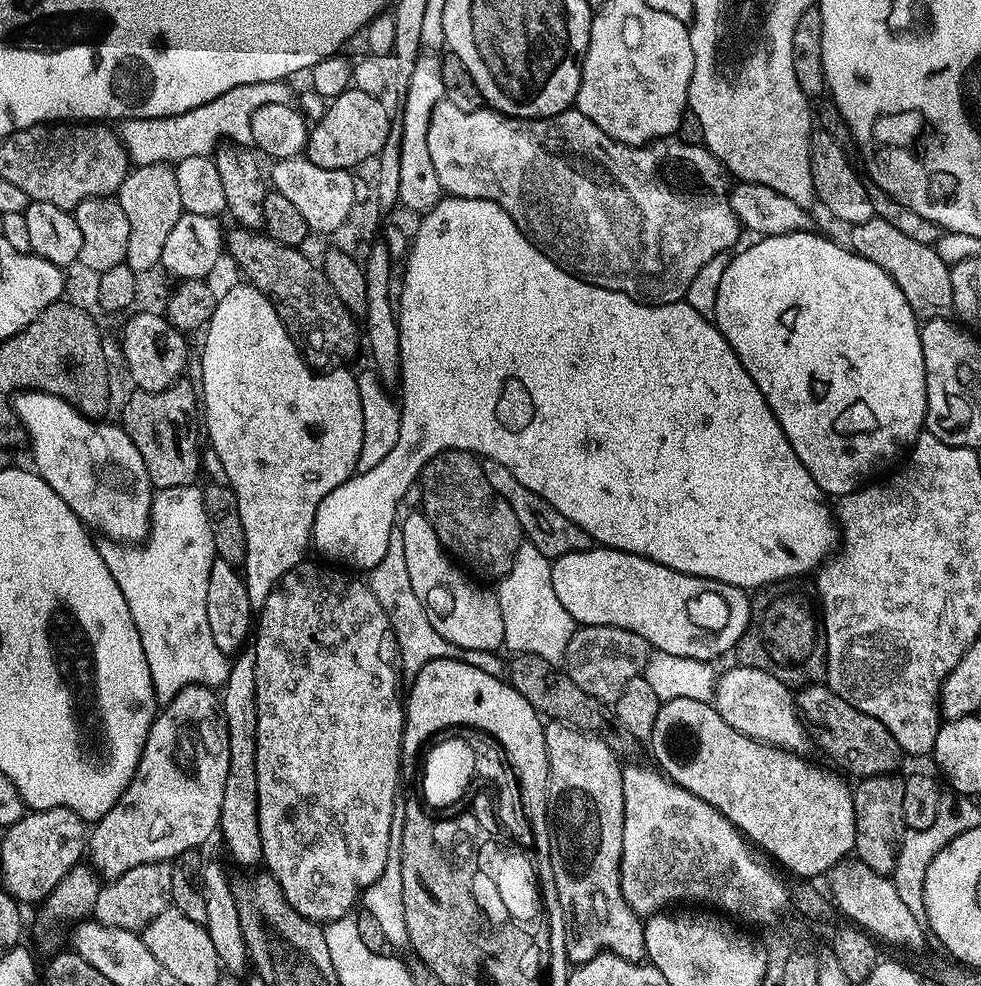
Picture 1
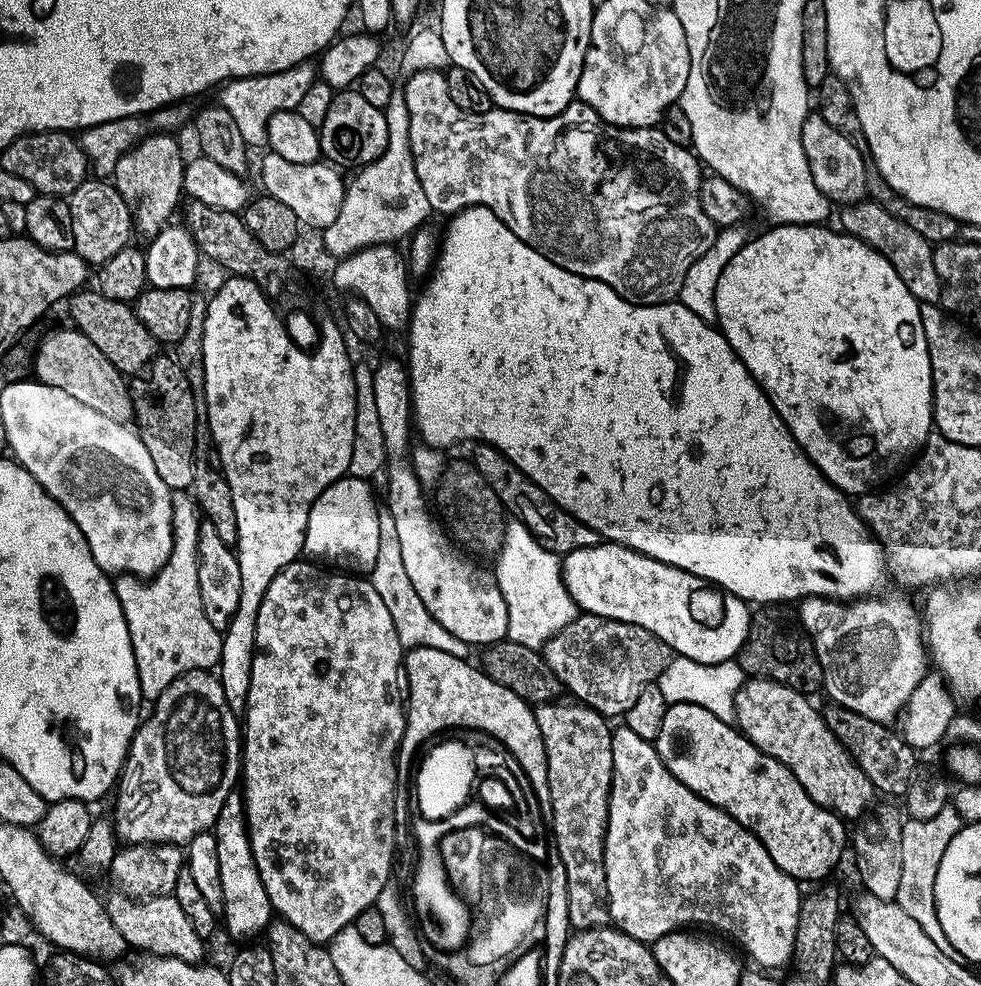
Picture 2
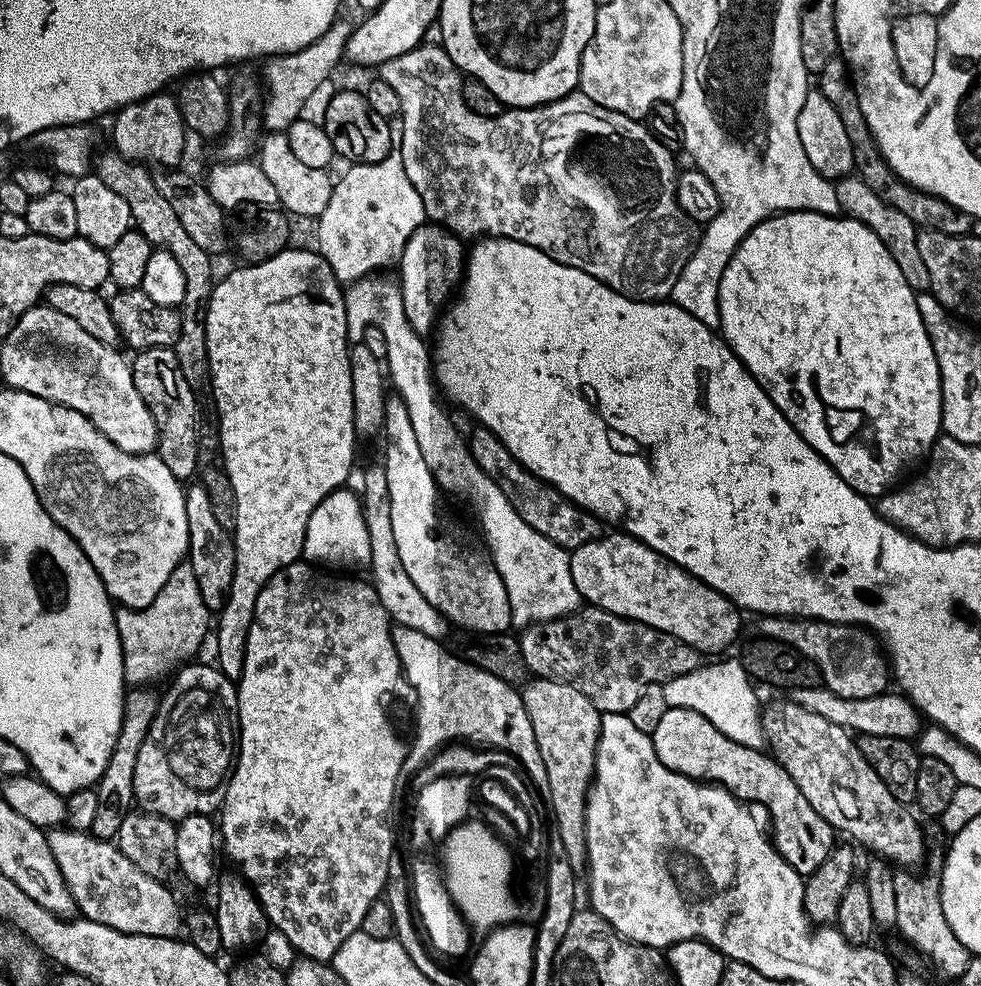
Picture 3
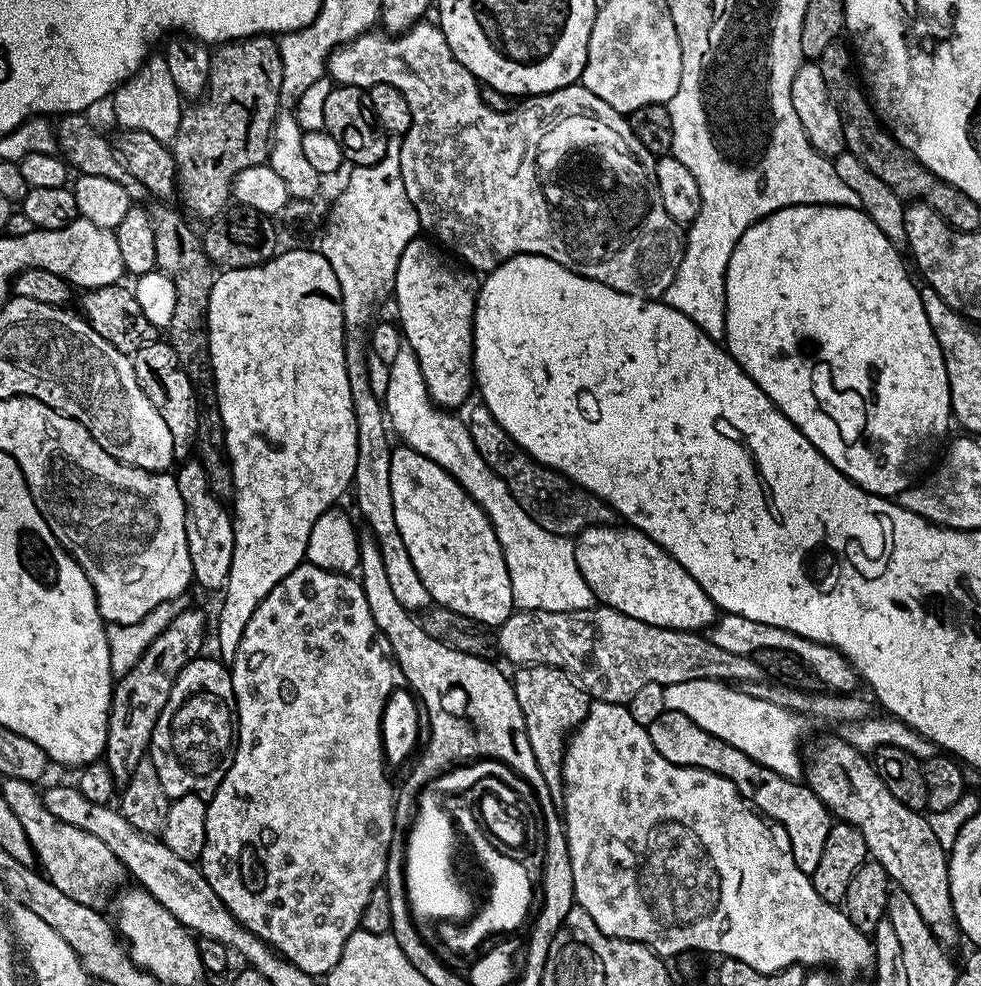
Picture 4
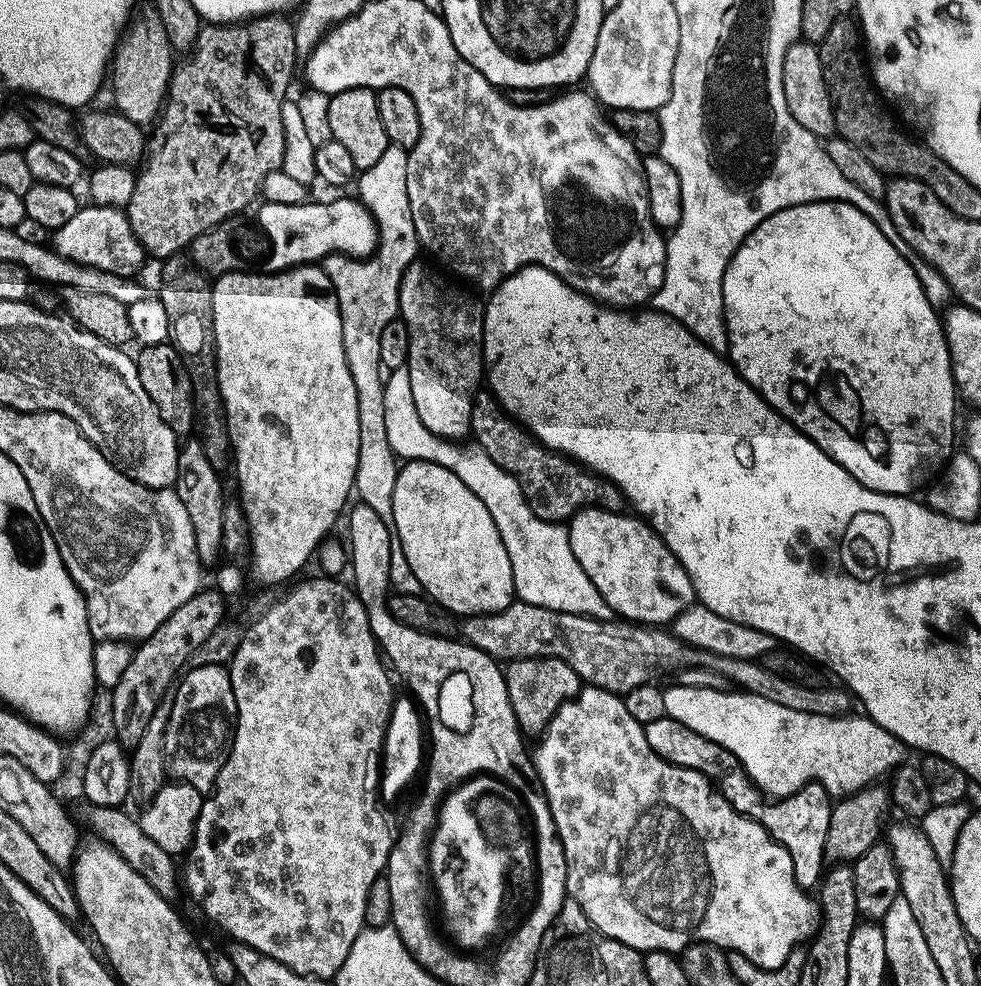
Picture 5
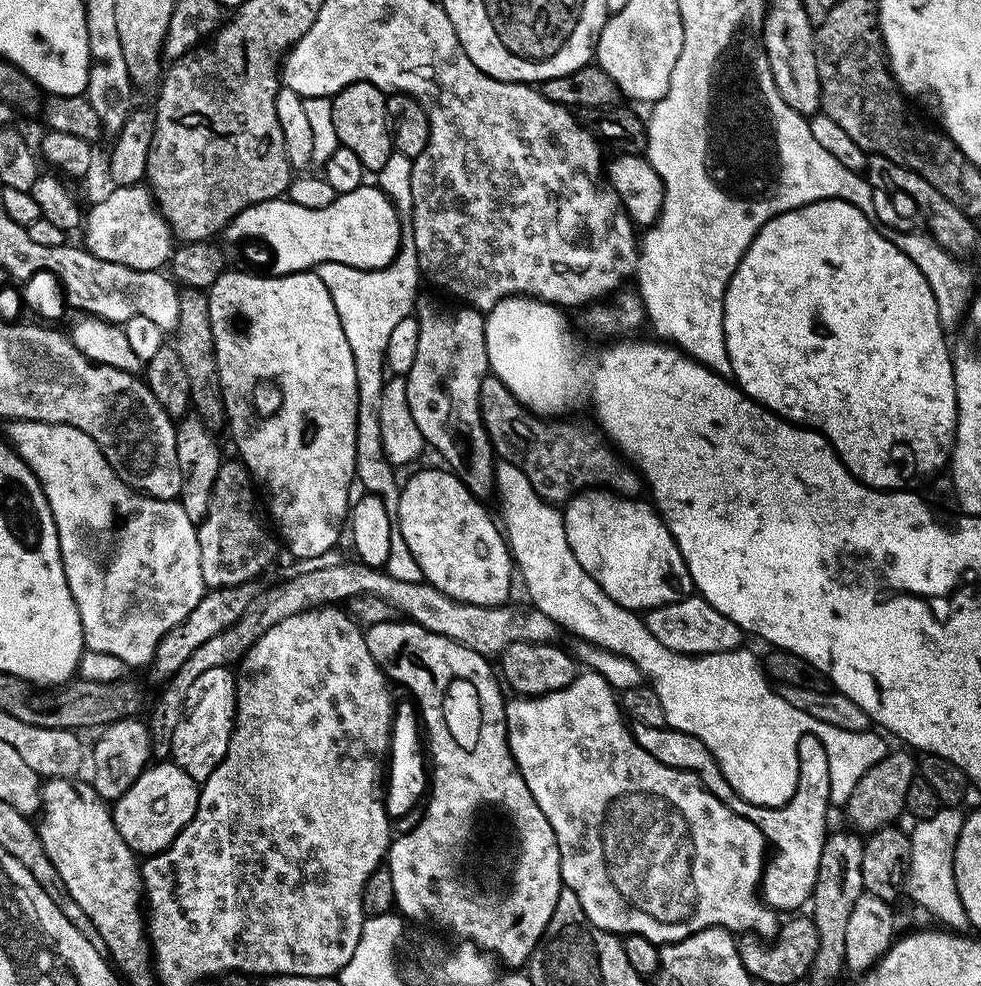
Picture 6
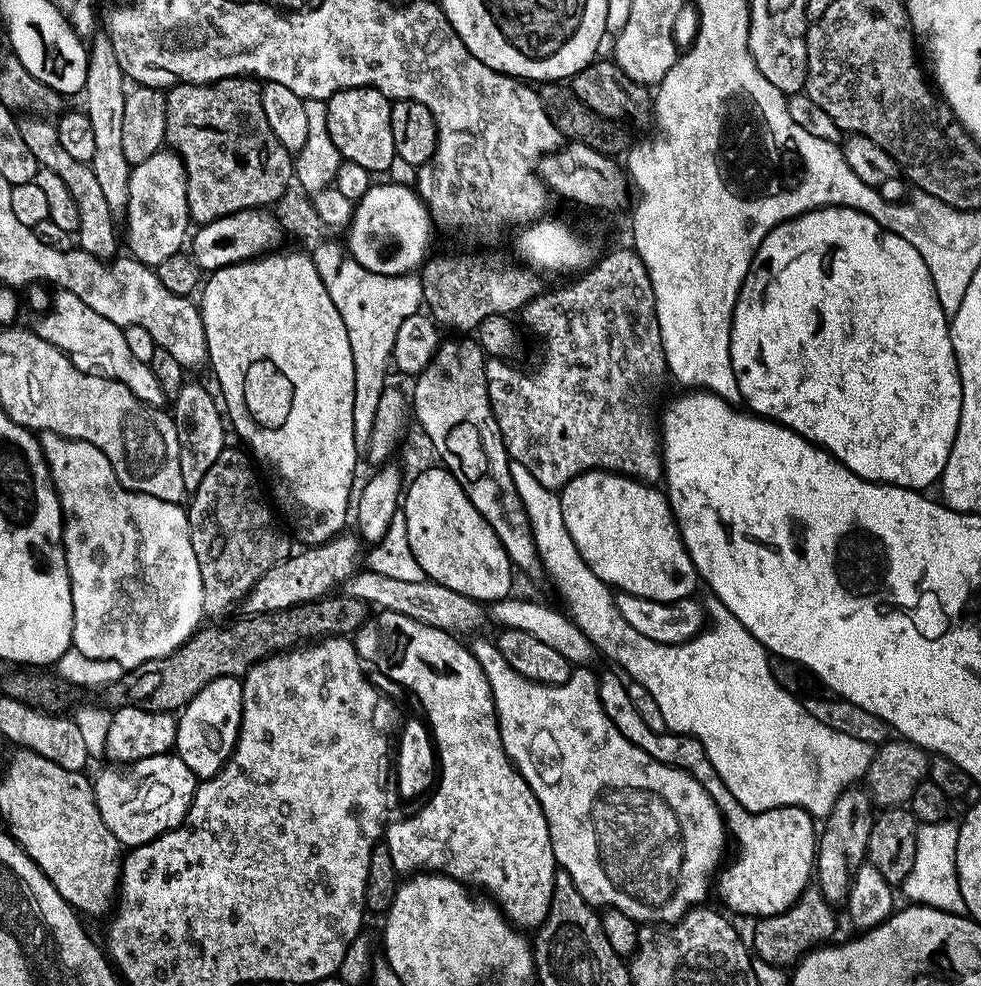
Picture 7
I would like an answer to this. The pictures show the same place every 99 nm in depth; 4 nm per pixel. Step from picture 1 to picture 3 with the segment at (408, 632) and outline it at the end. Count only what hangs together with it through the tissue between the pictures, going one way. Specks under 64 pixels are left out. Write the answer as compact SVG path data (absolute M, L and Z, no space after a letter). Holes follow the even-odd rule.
M376 462L373 468L364 468L364 490L362 493L364 517L366 518L366 534L370 534L370 583L375 588L388 619L393 625L418 630L418 634L426 634L426 638L443 641L450 629L450 621L422 598L418 586L410 582L410 574L406 574L406 566L402 566L402 558L398 558L398 545L394 543L394 525L390 519L390 490L386 483L383 463Z

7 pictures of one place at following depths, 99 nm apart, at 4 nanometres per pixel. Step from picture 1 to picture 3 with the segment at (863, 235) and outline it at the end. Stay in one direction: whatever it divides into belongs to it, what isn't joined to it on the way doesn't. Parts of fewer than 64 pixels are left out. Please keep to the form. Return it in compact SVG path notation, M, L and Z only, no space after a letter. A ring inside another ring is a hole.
M855 174L843 176L840 180L835 181L835 185L843 215L847 216L849 220L862 222L862 226L870 226L870 230L874 230L874 234L878 234L878 238L882 238L882 242L890 250L894 262L898 262L898 267L902 269L906 282L910 282L910 286L916 293L929 291L930 273L926 271L926 262L922 259L921 252L918 251L916 224L910 222L910 218L906 218L906 214L894 210L894 206L882 202L882 198L878 198L878 194L874 194L874 190L870 190L870 186L866 186L866 182L862 182Z

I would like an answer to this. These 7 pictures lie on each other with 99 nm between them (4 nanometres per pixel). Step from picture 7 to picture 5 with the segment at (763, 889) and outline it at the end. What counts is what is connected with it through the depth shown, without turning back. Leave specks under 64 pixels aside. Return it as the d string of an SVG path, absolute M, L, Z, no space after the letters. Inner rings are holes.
M664 715L658 718L658 722L644 725L644 733L650 750L654 750L654 754L658 754L666 762L698 770L709 778L715 777L716 768L724 772L720 780L718 779L720 791L743 816L751 816L757 820L786 849L794 862L794 878L798 886L812 890L819 885L820 877L826 868L824 847L833 806L828 791L821 784L815 782L802 784L794 794L771 800L766 798L756 783L744 773L744 768L736 757L731 756L722 746L710 742L710 738L702 738L702 734L690 730L690 726L682 726L682 722Z

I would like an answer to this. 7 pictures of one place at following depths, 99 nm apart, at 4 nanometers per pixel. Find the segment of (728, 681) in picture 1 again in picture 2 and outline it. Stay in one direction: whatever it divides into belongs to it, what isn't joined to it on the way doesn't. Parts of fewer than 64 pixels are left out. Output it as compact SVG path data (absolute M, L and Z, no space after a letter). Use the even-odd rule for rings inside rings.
M745 679L736 694L735 727L749 742L758 746L758 750L782 762L782 766L802 782L802 790L806 790L818 806L845 821L859 821L874 804L870 778L866 778L846 746L834 738L826 726L823 711L808 700L811 699L805 693L773 680Z

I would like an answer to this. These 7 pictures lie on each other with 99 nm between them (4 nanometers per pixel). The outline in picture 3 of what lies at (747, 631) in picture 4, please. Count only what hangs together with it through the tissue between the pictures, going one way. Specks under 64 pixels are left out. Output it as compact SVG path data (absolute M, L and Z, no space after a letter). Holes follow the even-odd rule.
M761 615L759 635L799 650L820 669L823 687L848 699L870 698L883 693L890 684L890 664L871 631L854 624L831 624L825 620L781 618Z

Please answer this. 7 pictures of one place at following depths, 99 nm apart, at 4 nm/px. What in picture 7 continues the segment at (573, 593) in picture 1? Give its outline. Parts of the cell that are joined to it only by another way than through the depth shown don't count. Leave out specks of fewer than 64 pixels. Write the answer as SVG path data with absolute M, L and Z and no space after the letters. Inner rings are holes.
M583 472L559 489L562 522L578 546L578 554L598 574L598 578L616 592L625 592L658 602L687 600L698 585L696 567L680 537L680 528L668 505L668 497L659 487L619 476L617 472Z

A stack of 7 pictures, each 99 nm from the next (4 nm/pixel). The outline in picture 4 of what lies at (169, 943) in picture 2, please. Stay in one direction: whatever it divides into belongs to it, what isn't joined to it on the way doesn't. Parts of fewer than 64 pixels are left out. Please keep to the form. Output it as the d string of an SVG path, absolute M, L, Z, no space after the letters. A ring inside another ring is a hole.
M11 778L5 779L3 783L5 800L9 803L10 810L18 816L22 830L26 830L38 864L40 860L39 867L43 875L47 876L51 884L58 886L66 898L74 898L74 902L82 902L82 906L97 910L104 910L107 904L109 907L110 901L125 883L123 880L126 880L124 863L114 856L110 846L106 846L102 838L94 838L94 834L78 830L78 826L70 826L54 818L54 814L46 810L44 797L35 783Z

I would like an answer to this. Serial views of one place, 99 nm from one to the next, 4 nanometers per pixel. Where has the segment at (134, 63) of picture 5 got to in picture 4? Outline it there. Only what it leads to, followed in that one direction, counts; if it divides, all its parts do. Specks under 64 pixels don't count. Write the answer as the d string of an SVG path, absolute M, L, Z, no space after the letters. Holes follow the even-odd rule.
M160 54L145 60L142 67L116 89L111 97L111 104L121 129L142 130L146 134L154 134L158 142L166 145L171 145L176 139L185 110L178 86L174 86L174 78L170 78L170 70Z

